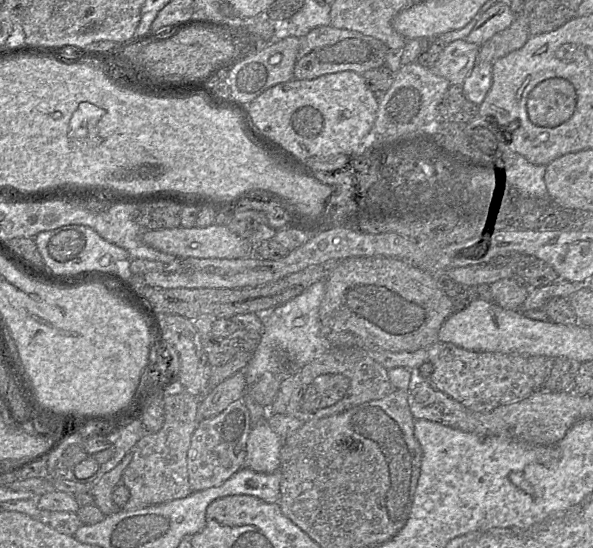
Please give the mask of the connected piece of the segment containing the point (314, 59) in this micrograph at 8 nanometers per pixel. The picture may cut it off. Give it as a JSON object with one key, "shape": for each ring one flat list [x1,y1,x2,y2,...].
{"shape":[[331,25,319,26,310,30,300,39,300,50,294,67,293,79,314,79,342,71,363,74,382,65,397,72,402,66,401,52,402,50,391,50,382,41,360,32,338,29]]}

